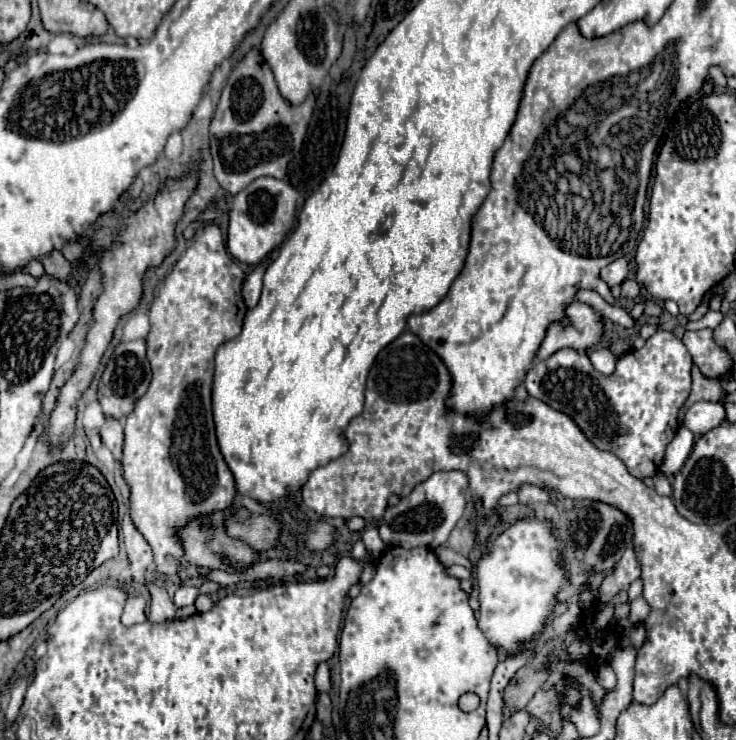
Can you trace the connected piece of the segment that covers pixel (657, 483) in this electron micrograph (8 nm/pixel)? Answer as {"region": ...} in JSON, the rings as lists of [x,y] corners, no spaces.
{"region":[[[656,472],[654,476],[654,488],[658,494],[662,496],[670,496],[672,494],[672,486],[670,486],[670,478],[664,472]]]}

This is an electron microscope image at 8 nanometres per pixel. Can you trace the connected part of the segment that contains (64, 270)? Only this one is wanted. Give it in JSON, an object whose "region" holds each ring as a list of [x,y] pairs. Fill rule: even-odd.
{"region":[[[62,252],[44,254],[44,256],[40,258],[40,262],[42,262],[44,270],[46,270],[50,276],[54,276],[54,278],[58,278],[58,280],[68,280],[68,278],[70,278],[72,266],[70,266],[70,262],[62,256]]]}

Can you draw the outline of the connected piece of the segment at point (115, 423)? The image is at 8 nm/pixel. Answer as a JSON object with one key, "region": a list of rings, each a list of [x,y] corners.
{"region":[[[106,418],[102,430],[100,430],[102,442],[104,446],[114,454],[116,460],[122,460],[122,446],[124,446],[124,428],[120,424],[120,420],[114,418]]]}

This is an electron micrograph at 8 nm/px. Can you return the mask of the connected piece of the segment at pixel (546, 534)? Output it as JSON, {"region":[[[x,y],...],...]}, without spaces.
{"region":[[[534,516],[512,524],[496,538],[492,550],[480,558],[476,564],[480,588],[478,628],[494,646],[518,654],[524,642],[544,630],[546,616],[556,606],[556,592],[568,580],[558,560],[558,542],[550,524]]]}

